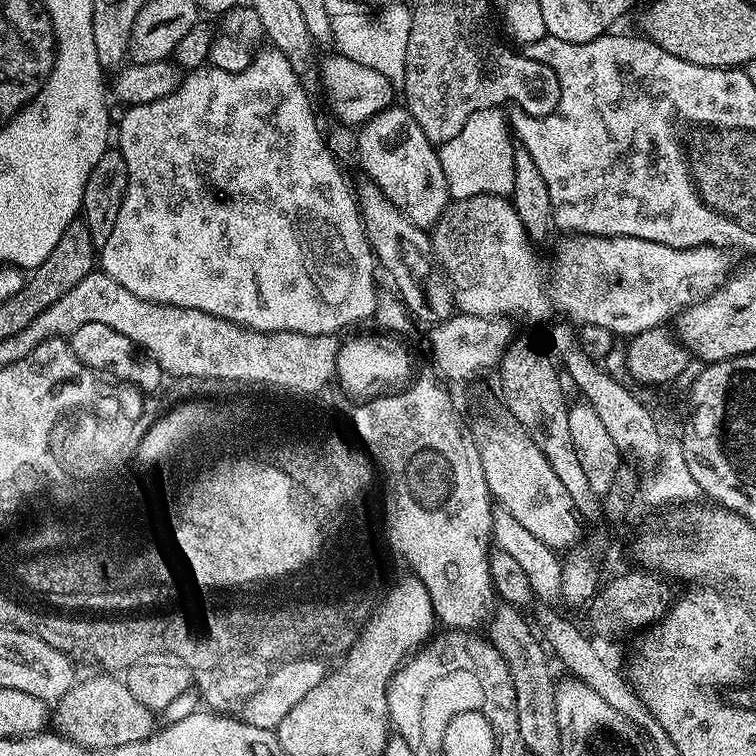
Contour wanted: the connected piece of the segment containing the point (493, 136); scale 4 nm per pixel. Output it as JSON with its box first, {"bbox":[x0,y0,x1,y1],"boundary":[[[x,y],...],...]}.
{"bbox":[439,108,514,201],"boundary":[[[483,108],[470,114],[470,118],[466,118],[462,130],[458,130],[458,134],[454,134],[454,138],[439,145],[442,174],[446,174],[448,194],[453,201],[474,198],[475,196],[511,197],[514,186],[514,136],[510,131],[509,117],[503,116],[502,113],[500,108]]]}

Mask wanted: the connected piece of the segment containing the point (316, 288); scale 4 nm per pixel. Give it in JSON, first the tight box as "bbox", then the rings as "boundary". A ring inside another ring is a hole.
{"bbox":[98,46,378,335],"boundary":[[[264,46],[252,57],[250,66],[241,72],[231,72],[230,70],[218,70],[211,66],[202,68],[193,68],[181,79],[180,85],[164,98],[158,98],[149,104],[133,104],[127,109],[128,112],[120,120],[120,144],[118,150],[126,162],[128,171],[128,185],[126,186],[126,198],[122,198],[122,210],[118,210],[118,222],[114,222],[114,230],[110,230],[110,238],[99,245],[98,248],[98,268],[118,282],[119,286],[124,286],[126,290],[138,298],[149,300],[150,303],[171,304],[174,307],[193,308],[194,310],[204,311],[206,314],[217,316],[220,319],[229,320],[229,322],[238,324],[243,328],[250,328],[258,332],[276,332],[276,331],[296,331],[304,335],[330,335],[332,333],[340,334],[343,328],[348,328],[351,324],[356,324],[359,320],[375,317],[378,296],[376,297],[376,272],[378,276],[378,265],[376,255],[372,253],[370,242],[366,238],[364,223],[360,217],[360,206],[357,197],[354,195],[354,188],[344,181],[344,176],[340,173],[341,165],[329,151],[326,143],[325,133],[320,133],[320,124],[316,121],[316,112],[312,109],[312,104],[308,101],[308,91],[302,83],[302,78],[297,75],[292,63],[278,49],[271,46]]]}

